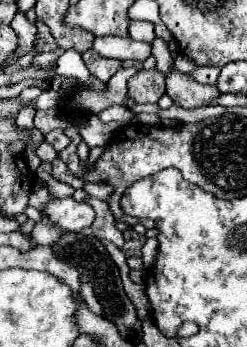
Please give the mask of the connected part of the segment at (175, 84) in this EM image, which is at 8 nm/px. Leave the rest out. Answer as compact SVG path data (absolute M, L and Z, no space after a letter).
M173 71L167 77L167 95L181 107L189 109L189 107L209 105L213 99L221 95L221 91L215 85L201 85L189 79L185 73Z

